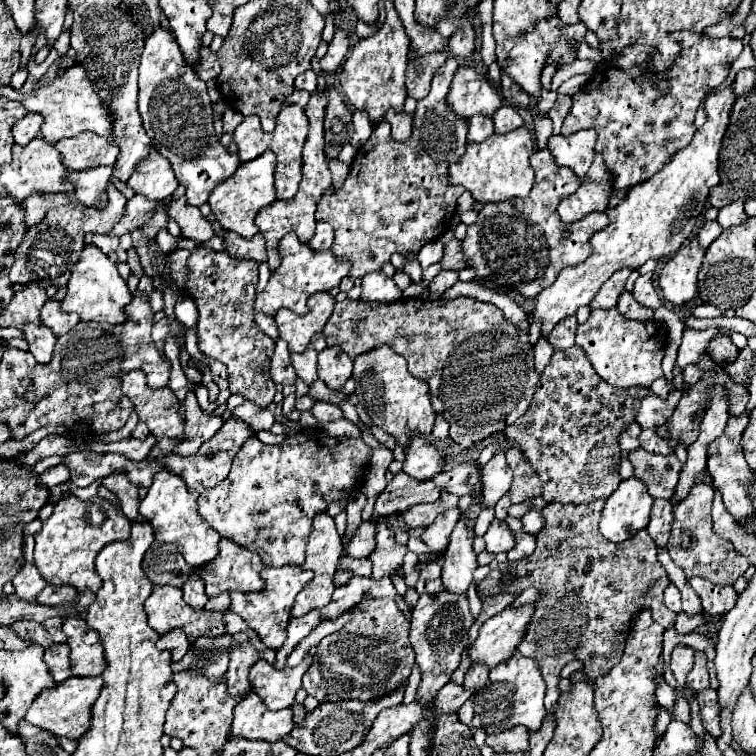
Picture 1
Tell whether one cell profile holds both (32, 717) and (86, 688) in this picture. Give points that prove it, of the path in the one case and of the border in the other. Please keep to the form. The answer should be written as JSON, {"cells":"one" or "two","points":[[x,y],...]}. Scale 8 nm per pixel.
{"cells":"one","points":[[79,699]]}

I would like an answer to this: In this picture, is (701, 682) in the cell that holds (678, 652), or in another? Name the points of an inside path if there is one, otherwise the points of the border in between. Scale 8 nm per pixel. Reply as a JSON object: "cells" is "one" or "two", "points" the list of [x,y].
{"cells":"two","points":[[695,693],[693,690],[687,688],[687,685],[685,685],[685,679],[687,679],[687,675],[693,670],[696,652]]}

